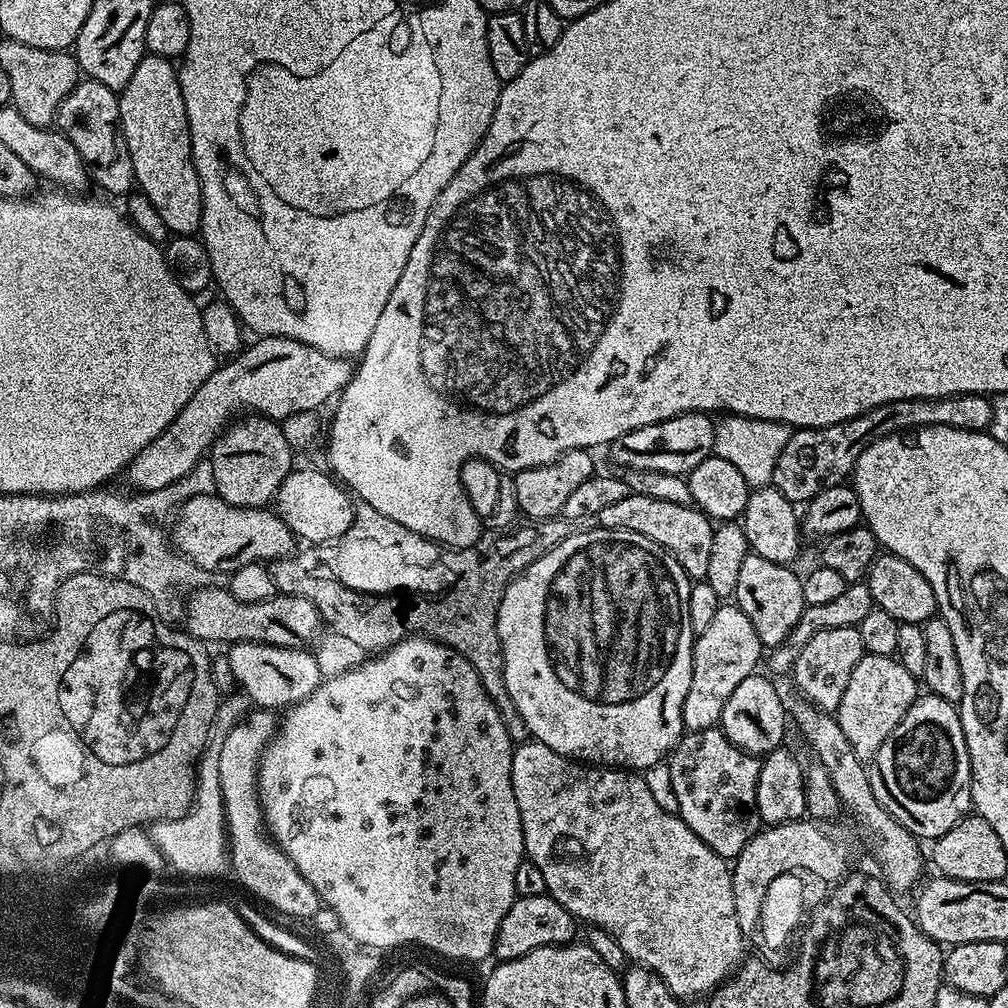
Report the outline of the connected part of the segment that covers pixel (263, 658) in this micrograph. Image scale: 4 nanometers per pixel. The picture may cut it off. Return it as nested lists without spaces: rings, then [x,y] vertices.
[[[247,640],[231,645],[227,649],[226,657],[235,683],[249,696],[253,705],[264,710],[291,708],[314,694],[322,679],[315,655],[304,648],[283,648]]]

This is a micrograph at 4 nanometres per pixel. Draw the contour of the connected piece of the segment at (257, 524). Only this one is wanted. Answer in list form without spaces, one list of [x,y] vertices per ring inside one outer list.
[[[215,494],[192,496],[181,504],[170,528],[170,540],[181,556],[204,571],[219,574],[234,573],[242,566],[281,560],[292,555],[298,544],[290,526],[286,526],[275,511],[267,507],[239,508]]]

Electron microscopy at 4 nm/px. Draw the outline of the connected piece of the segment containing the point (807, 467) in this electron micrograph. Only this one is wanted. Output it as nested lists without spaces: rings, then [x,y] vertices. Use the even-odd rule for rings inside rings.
[[[962,394],[937,400],[903,400],[878,406],[861,416],[825,428],[797,428],[790,442],[778,454],[772,484],[793,502],[812,500],[831,484],[845,483],[856,469],[858,458],[866,446],[895,432],[906,432],[926,426],[965,428],[971,432],[987,432],[992,417],[992,401],[987,396]]]

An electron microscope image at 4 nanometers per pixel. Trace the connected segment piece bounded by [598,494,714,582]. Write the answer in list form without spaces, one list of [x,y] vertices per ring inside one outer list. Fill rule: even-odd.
[[[629,495],[605,506],[598,517],[601,528],[621,528],[646,534],[658,546],[662,546],[682,566],[682,570],[693,582],[705,579],[710,570],[710,545],[714,542],[713,521],[692,504],[677,506],[674,502],[661,502],[659,498]]]

